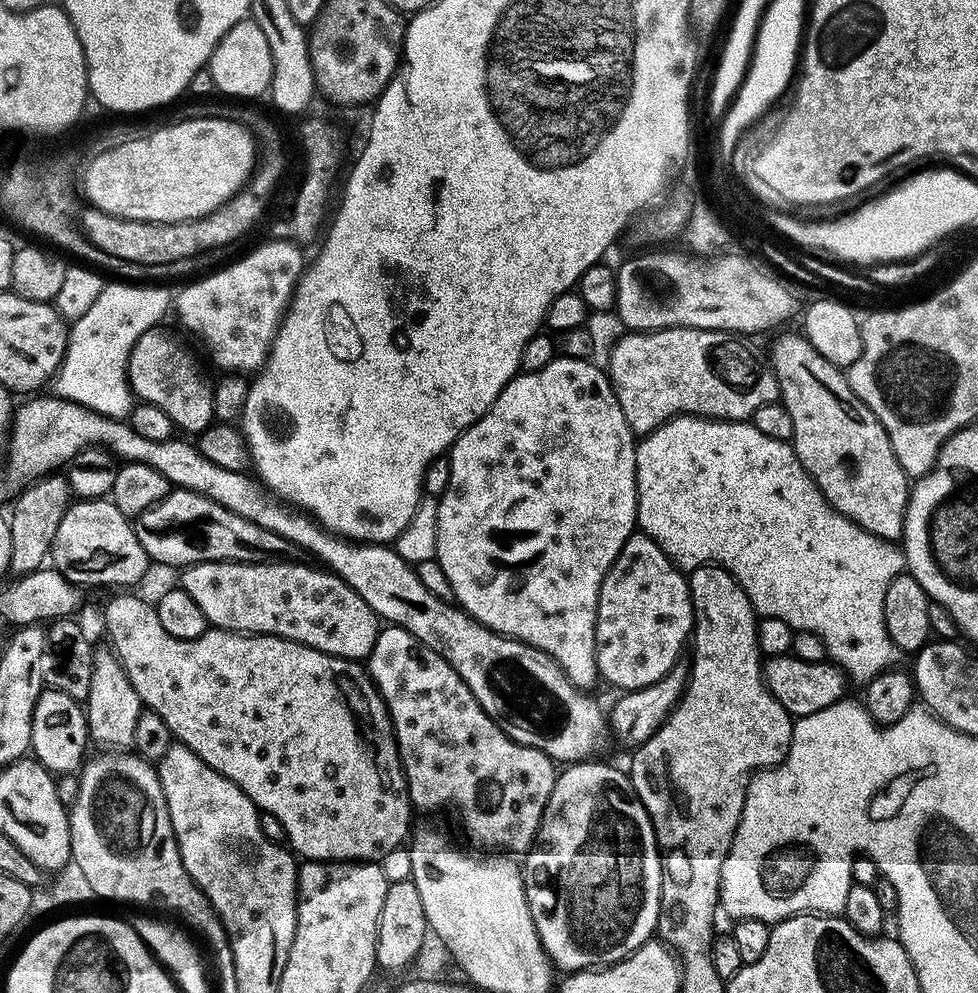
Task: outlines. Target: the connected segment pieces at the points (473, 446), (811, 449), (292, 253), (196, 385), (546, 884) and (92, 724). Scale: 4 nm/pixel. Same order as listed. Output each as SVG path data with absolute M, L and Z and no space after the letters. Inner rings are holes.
M565 355L563 358L557 358L549 362L548 367L538 370L537 372L520 372L512 377L511 382L502 390L502 394L498 394L498 398L488 407L488 412L482 418L478 418L475 422L466 429L466 431L458 437L455 444L450 449L448 461L450 462L450 486L446 490L446 494L439 496L439 504L437 506L437 524L436 524L436 554L434 559L442 566L442 571L446 574L446 578L450 578L450 586L456 595L455 603L459 605L469 616L475 619L478 623L484 624L485 627L499 632L503 636L512 637L515 640L520 640L522 643L528 644L530 647L536 647L540 651L544 651L550 658L560 664L561 670L568 675L570 682L574 687L581 690L592 690L598 681L598 673L596 670L596 611L598 610L598 594L602 582L606 578L606 574L610 570L610 566L614 566L614 562L618 558L618 554L622 550L622 546L626 546L626 542L631 538L633 532L637 531L636 523L636 446L638 443L637 437L630 430L630 426L626 422L626 414L622 414L622 406L618 402L616 392L612 389L612 381L608 379L608 373L603 367L600 368L594 364L591 359L576 360L574 357Z
M797 334L797 336L778 337L772 344L772 360L770 359L770 364L775 371L776 380L780 383L779 403L784 404L786 410L790 410L790 418L794 418L794 434L790 441L791 446L796 452L796 457L800 460L800 465L812 477L813 484L816 484L820 493L828 499L828 505L835 512L840 512L846 518L850 518L850 522L854 522L862 530L866 530L870 534L874 534L878 538L889 542L899 541L904 534L904 515L906 514L906 506L908 505L910 478L902 470L902 466L898 466L898 458L894 458L894 446L890 446L890 438L886 434L882 422L878 422L878 418L874 413L860 401L858 394L854 394L847 375L837 365L830 363L825 356L818 354L818 350L808 341L807 336Z
M269 239L269 244L260 244L253 252L245 254L241 260L225 266L221 272L208 276L205 280L196 280L188 284L180 293L175 293L174 308L180 324L188 332L193 332L202 343L208 347L212 360L220 368L225 368L228 374L255 374L264 367L268 353L272 350L272 339L280 329L280 322L284 318L292 302L292 293L296 290L296 283L300 281L306 267L306 259L301 245L289 240Z
M152 327L138 338L128 360L129 384L133 393L142 392L145 403L163 410L173 425L196 436L214 422L215 393L204 380L197 362L162 329Z
M593 762L569 763L557 775L554 782L554 790L548 799L548 805L544 811L544 817L540 823L540 829L536 835L534 847L527 853L528 868L532 872L540 872L536 876L536 884L529 883L526 891L533 909L538 910L538 927L540 929L540 941L546 950L548 959L552 961L561 973L586 972L597 968L607 968L609 964L617 964L619 960L625 960L634 950L638 950L653 939L656 932L656 923L660 913L660 892L664 889L664 865L662 863L662 849L656 843L656 831L649 818L647 810L642 806L638 794L632 785L631 775L612 764L592 764Z
M97 647L94 651L94 678L90 680L90 694L86 701L86 715L88 717L88 734L93 741L96 740L104 750L128 750L135 745L135 730L138 726L138 714L142 705L134 686L130 686L130 678L126 678L126 670L120 664L116 653L107 647Z

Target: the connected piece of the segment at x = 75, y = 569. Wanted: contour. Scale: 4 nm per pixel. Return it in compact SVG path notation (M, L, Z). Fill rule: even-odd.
M108 498L77 499L69 503L62 522L58 522L58 534L54 534L50 553L51 567L59 571L72 584L136 584L148 572L150 561L146 550L142 550L142 542L138 542L133 521L118 510L118 506Z

